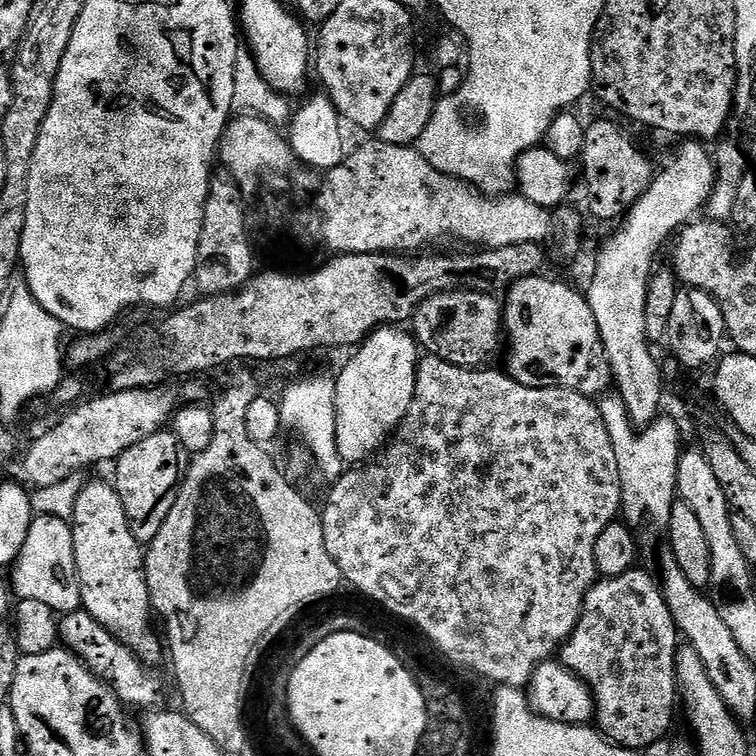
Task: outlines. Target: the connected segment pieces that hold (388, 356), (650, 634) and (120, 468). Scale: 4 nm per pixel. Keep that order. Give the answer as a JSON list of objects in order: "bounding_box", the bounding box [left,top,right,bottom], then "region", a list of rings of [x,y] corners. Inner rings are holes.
[{"bounding_box":[336,326,422,466],"region":[[[381,326],[351,353],[348,365],[341,370],[336,381],[336,438],[338,454],[345,465],[356,466],[375,457],[386,441],[396,431],[396,427],[406,418],[410,402],[414,398],[416,366],[422,359],[421,349],[407,331],[396,326]]]},{"bounding_box":[558,571,678,750],"region":[[[640,571],[597,579],[586,594],[584,608],[570,638],[558,653],[560,663],[592,689],[594,724],[600,735],[611,744],[633,750],[643,750],[665,739],[672,728],[676,708],[678,712],[676,623],[670,614],[670,606],[666,606],[659,583]]]},{"bounding_box":[114,430,186,546],"region":[[[171,430],[155,432],[138,446],[130,446],[115,461],[116,480],[114,487],[118,498],[122,498],[122,506],[126,506],[126,518],[130,522],[130,530],[141,546],[147,546],[162,530],[162,522],[166,522],[166,514],[174,507],[174,498],[178,498],[180,483],[184,481],[186,453],[180,439]]]}]

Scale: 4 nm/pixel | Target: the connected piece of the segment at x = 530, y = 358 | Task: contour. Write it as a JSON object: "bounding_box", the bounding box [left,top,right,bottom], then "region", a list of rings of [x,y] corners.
{"bounding_box":[502,274,613,398],"region":[[[548,274],[527,276],[514,282],[502,300],[502,332],[506,337],[506,348],[512,351],[506,371],[522,386],[565,388],[593,398],[613,387],[612,371],[600,341],[598,322],[594,322],[594,312],[590,310],[588,297],[581,289],[579,292],[568,284],[559,284]]]}

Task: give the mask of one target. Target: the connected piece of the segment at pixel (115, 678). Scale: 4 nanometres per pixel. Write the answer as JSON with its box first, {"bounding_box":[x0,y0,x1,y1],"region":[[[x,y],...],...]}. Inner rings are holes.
{"bounding_box":[59,610,165,710],"region":[[[83,610],[63,613],[59,621],[59,643],[74,653],[101,682],[110,686],[121,704],[129,709],[152,710],[165,703],[164,684],[156,670],[143,664],[121,640],[114,638],[114,634],[106,630],[106,626],[102,626],[102,622],[98,622],[89,612]]]}

